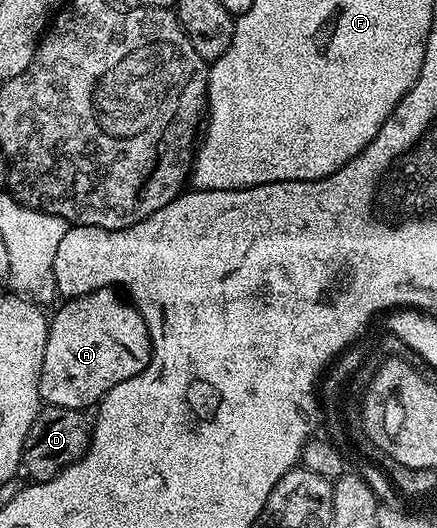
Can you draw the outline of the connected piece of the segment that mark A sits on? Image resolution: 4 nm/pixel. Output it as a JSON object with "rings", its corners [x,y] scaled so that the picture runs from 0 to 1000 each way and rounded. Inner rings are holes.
{"rings":[[[247,540],[201,547],[195,559],[158,564],[149,572],[158,574],[117,598],[92,708],[92,754],[108,769],[172,778],[217,773],[261,729],[325,706],[346,684],[334,608],[291,564],[272,566],[256,551]]]}

